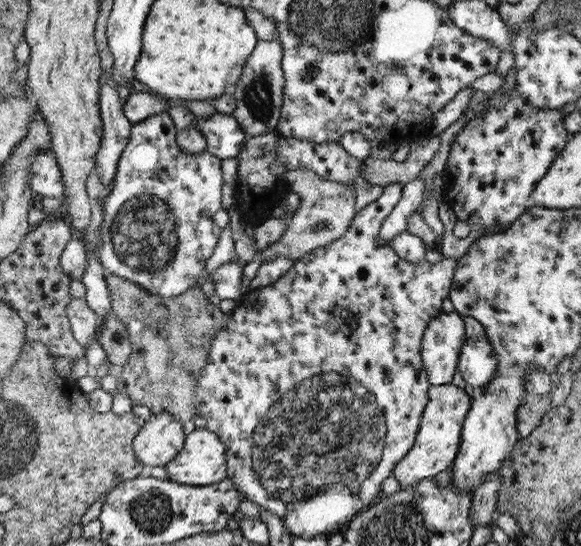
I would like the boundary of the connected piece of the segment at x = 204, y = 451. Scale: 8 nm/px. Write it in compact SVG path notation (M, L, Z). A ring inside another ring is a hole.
M195 428L187 435L186 447L166 465L167 478L183 485L206 486L218 484L227 475L226 444L214 431Z

